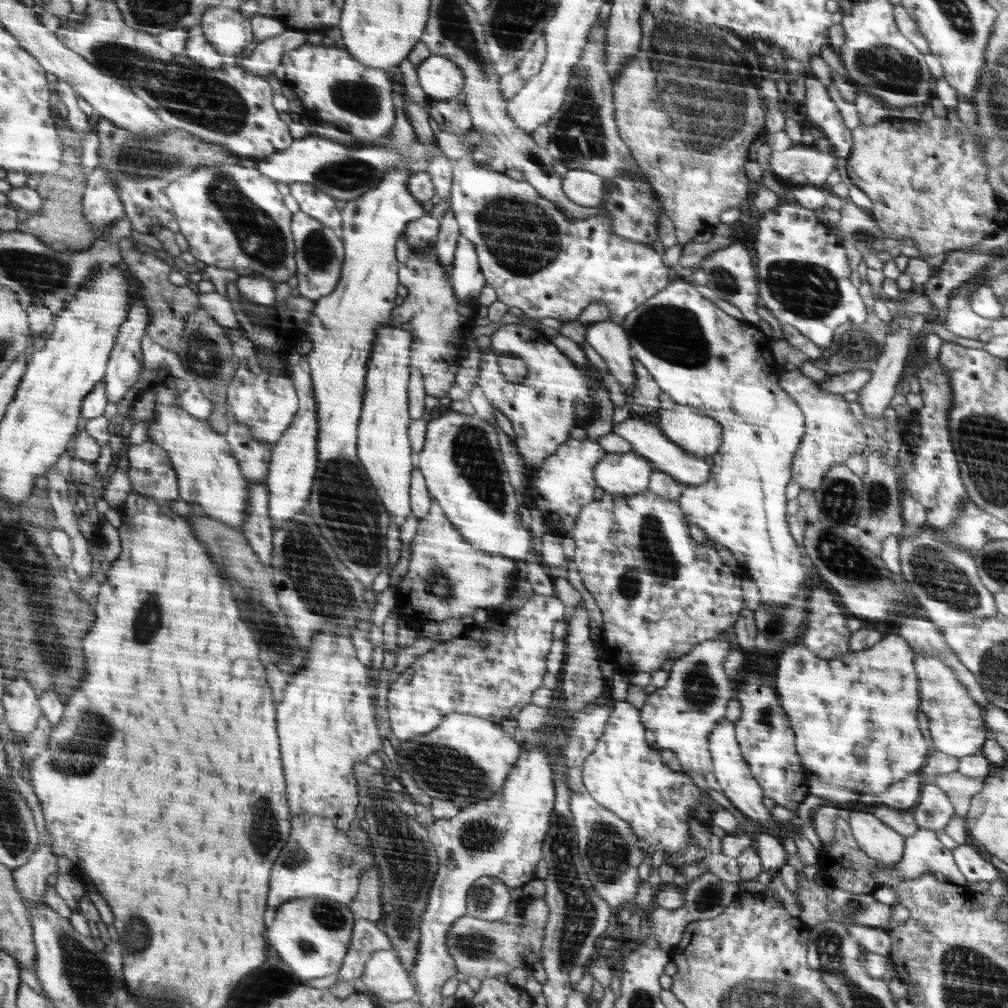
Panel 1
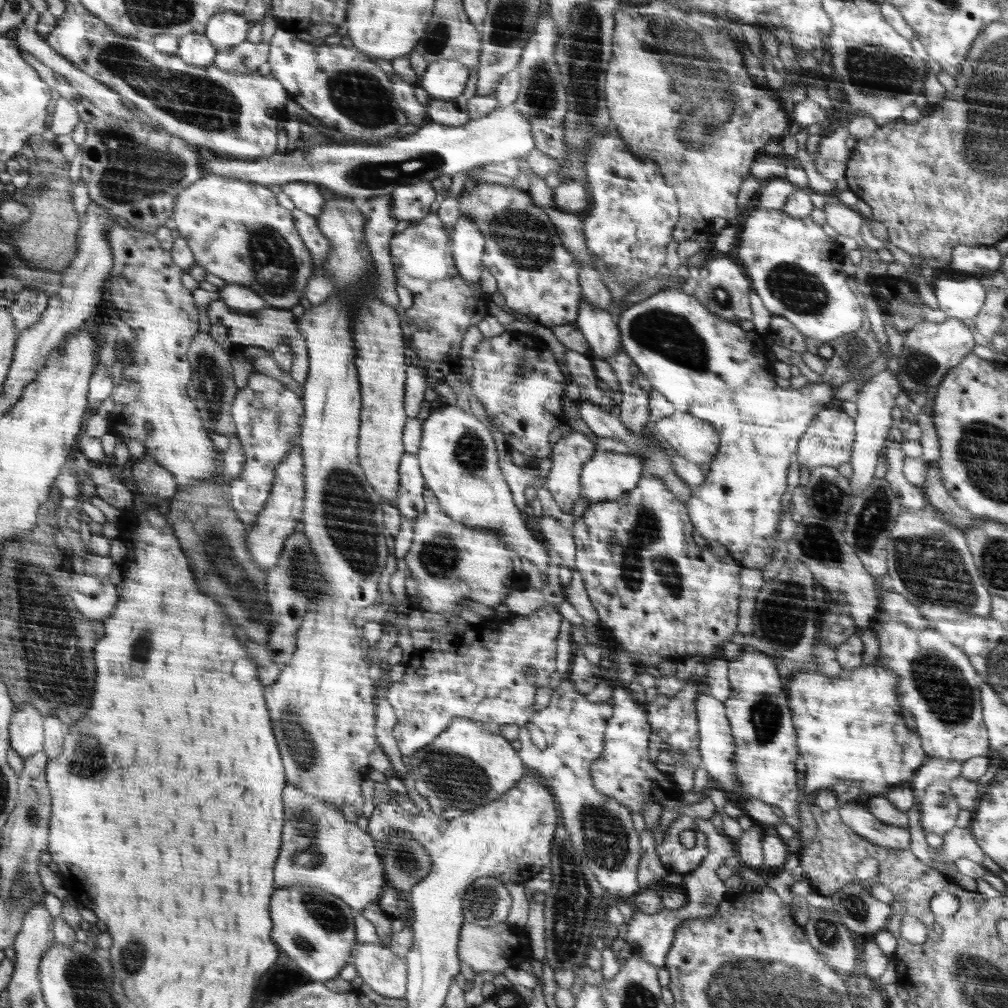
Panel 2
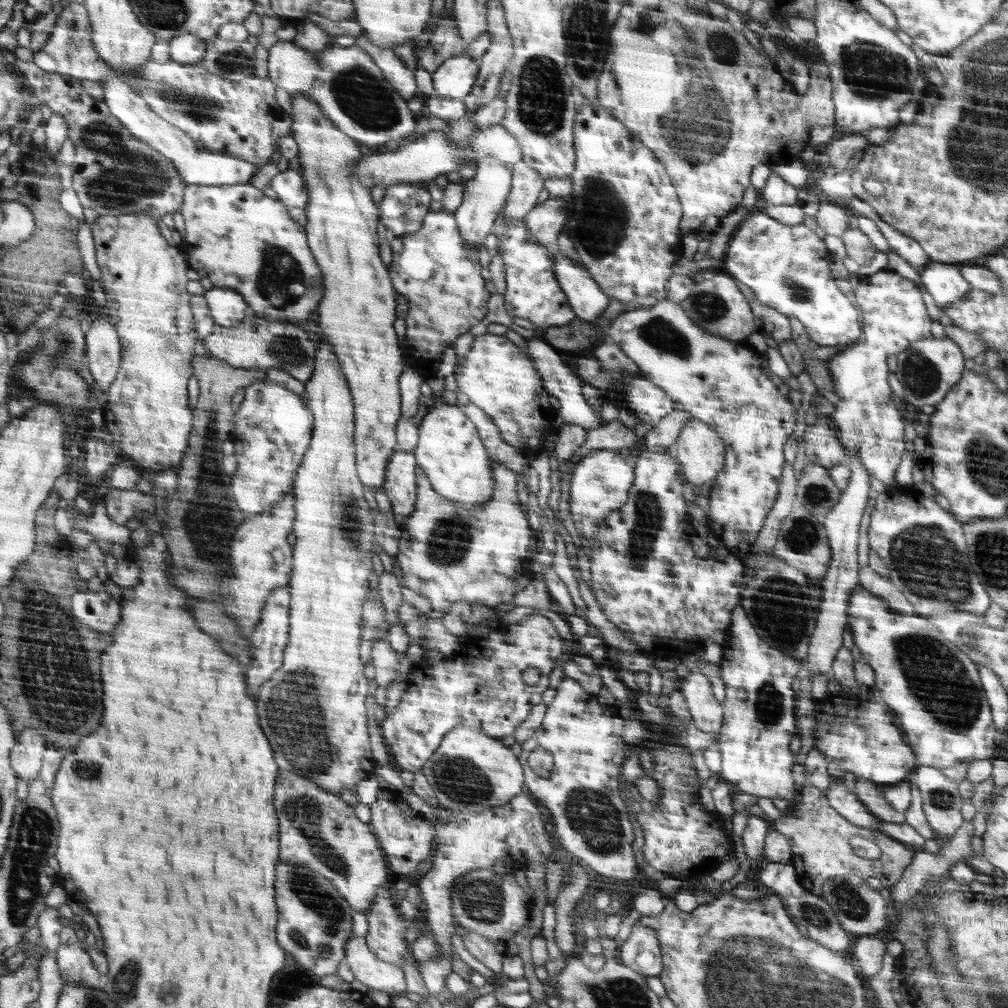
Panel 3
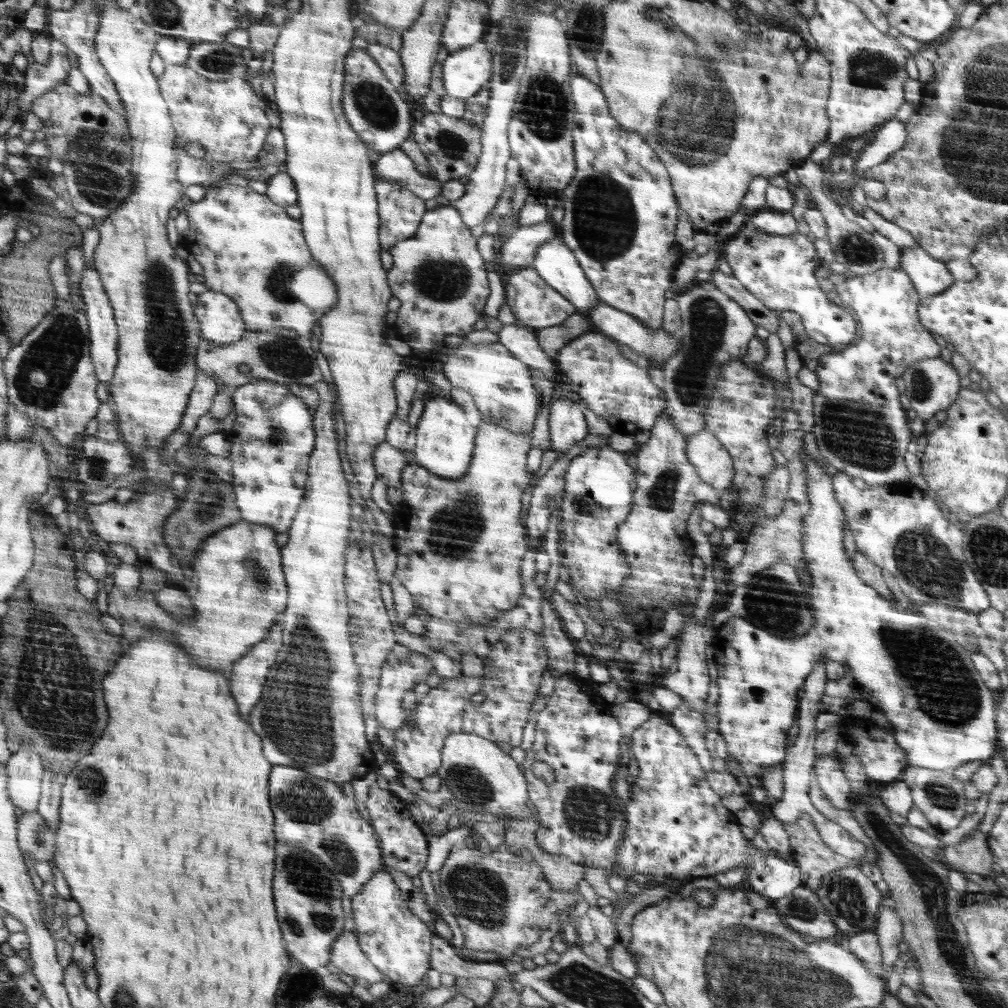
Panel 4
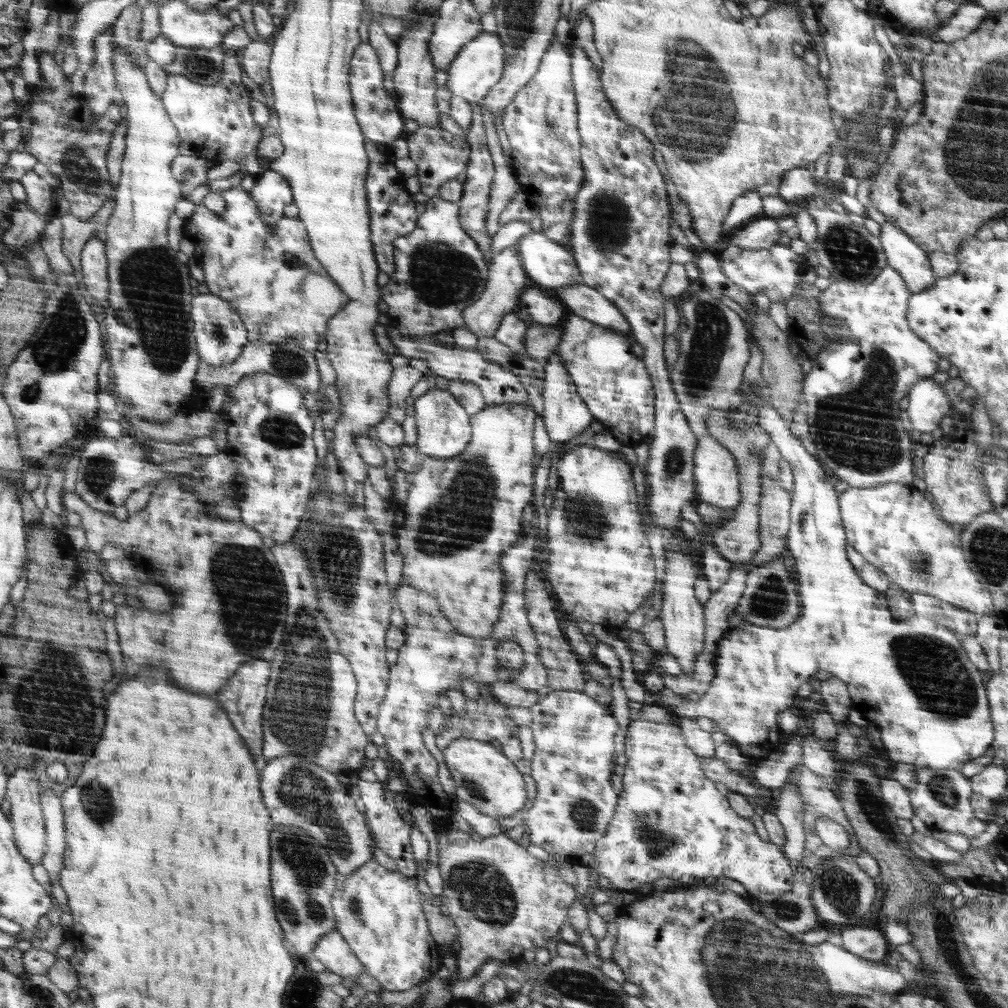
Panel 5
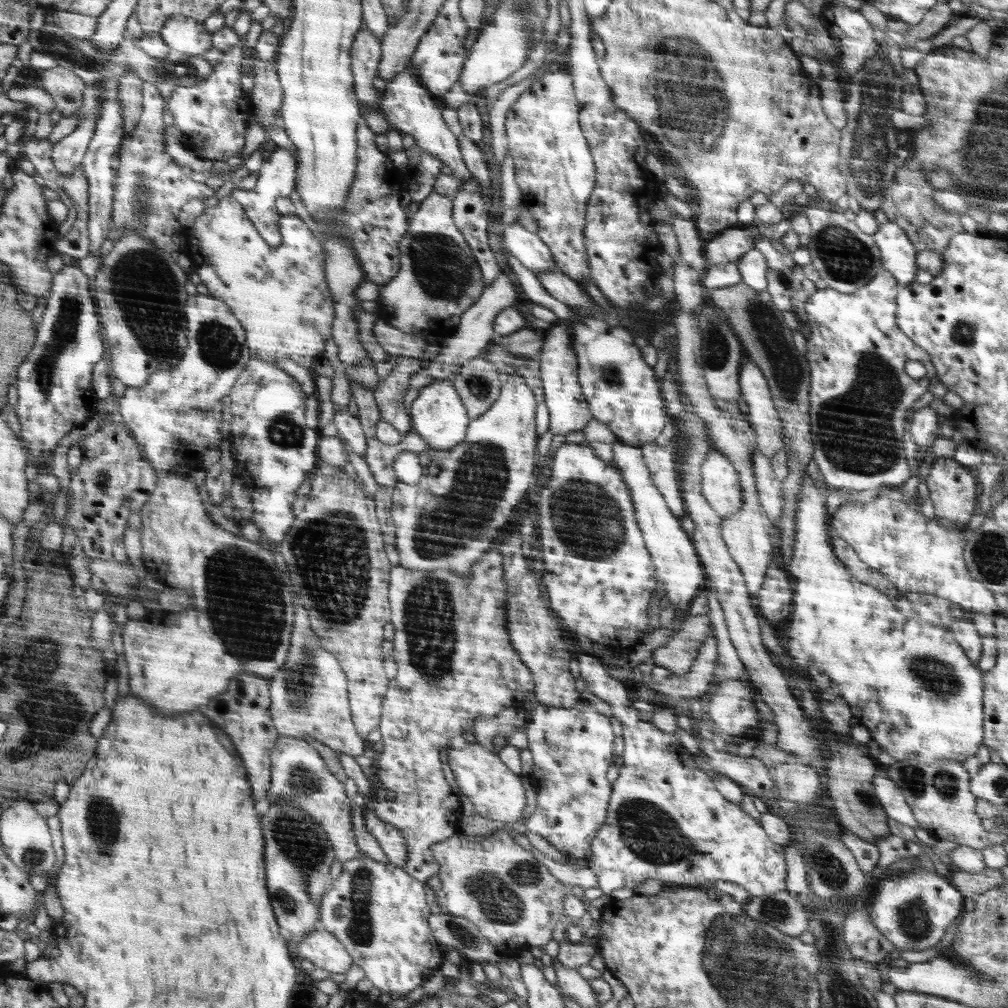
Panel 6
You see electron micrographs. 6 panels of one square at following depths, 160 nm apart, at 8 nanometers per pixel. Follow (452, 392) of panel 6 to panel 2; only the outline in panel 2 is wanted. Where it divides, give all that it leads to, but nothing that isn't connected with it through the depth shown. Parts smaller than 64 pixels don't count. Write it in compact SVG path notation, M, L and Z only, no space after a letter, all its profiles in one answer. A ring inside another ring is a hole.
M457 404L446 405L442 410L432 410L430 415L423 420L423 433L421 443L417 452L419 467L423 474L425 485L435 494L438 504L451 516L455 524L472 524L482 528L498 530L500 538L525 559L537 565L538 570L545 578L549 568L549 552L542 546L541 542L534 540L534 535L526 528L522 520L522 511L518 510L515 498L512 496L511 487L499 467L498 446L495 444L494 434L491 429L478 420L470 411L462 410Z

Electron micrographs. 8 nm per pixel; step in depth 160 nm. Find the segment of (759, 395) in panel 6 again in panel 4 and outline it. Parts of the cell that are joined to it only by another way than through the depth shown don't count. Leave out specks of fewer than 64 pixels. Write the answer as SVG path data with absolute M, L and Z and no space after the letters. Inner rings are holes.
M814 461L803 463L807 472L807 500L810 502L810 506L805 507L807 514L803 516L803 555L812 580L811 610L815 621L801 637L796 638L771 635L739 616L733 616L729 622L716 628L710 661L718 683L719 698L713 714L718 717L718 730L724 738L726 752L736 758L747 778L752 775L763 778L767 768L784 764L788 752L788 728L794 722L796 708L799 708L796 692L807 680L804 676L810 675L821 660L835 660L850 668L862 701L874 708L886 708L880 712L894 728L900 748L908 752L910 767L949 772L970 760L988 762L998 746L996 700L975 669L971 652L956 642L953 632L942 628L936 621L930 622L921 612L908 612L910 609L894 606L858 576L843 543L846 514L835 496L832 477Z

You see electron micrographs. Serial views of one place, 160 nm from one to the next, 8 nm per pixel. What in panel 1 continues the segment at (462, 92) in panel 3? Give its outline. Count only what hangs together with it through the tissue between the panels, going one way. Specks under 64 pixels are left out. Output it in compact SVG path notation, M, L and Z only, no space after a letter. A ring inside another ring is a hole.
M431 54L417 66L417 77L431 101L454 98L466 86L466 75L455 61L436 54Z

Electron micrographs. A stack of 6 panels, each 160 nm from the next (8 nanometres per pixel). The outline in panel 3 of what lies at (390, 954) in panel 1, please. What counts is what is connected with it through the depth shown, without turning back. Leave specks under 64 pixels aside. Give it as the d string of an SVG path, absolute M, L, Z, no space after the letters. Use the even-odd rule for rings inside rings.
M352 937L347 940L344 960L356 980L366 985L369 990L386 992L389 995L406 994L417 1002L421 1000L420 995L406 992L403 969L380 960L371 951L364 937Z

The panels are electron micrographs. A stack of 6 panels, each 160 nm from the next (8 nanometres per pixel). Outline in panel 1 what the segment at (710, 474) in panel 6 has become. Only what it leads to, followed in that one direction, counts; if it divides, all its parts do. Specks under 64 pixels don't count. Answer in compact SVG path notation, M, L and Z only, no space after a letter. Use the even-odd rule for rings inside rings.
M675 403L675 406L659 412L660 430L690 455L704 459L715 455L722 446L723 425L701 410Z

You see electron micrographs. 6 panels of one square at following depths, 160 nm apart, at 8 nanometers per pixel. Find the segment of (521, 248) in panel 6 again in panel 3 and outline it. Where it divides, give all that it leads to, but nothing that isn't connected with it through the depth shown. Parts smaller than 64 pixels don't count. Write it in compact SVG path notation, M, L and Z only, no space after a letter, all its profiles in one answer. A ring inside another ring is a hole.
M556 251L555 267L552 268L560 289L567 294L567 300L575 311L575 316L594 322L609 305L610 298L600 291L598 284L585 271L576 266L568 256Z

